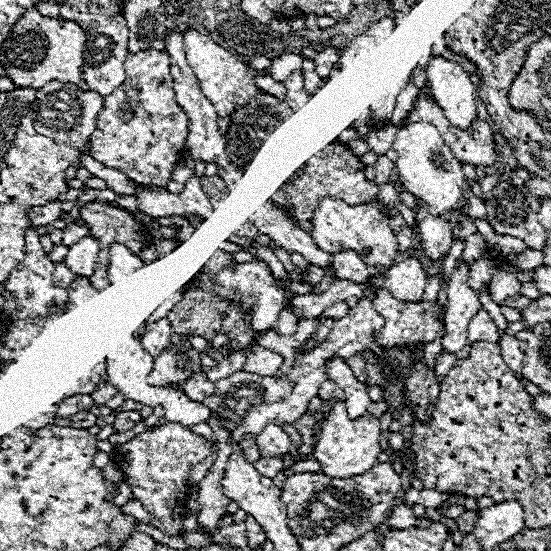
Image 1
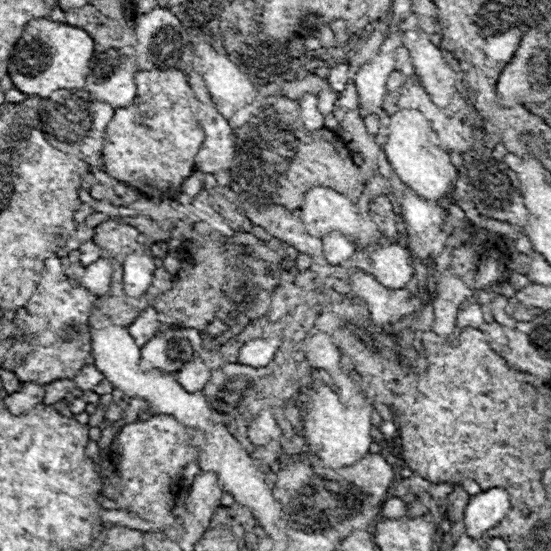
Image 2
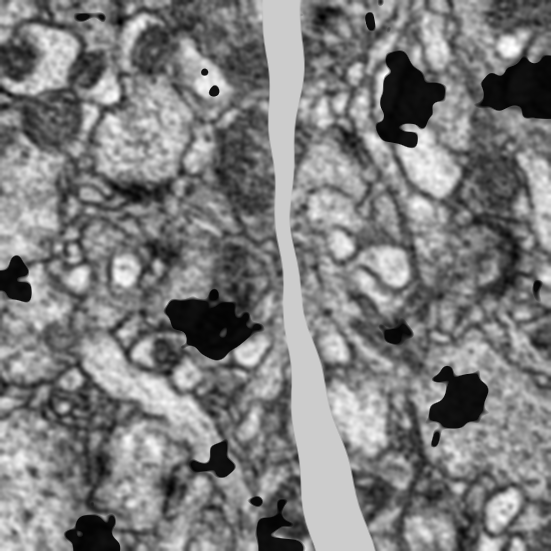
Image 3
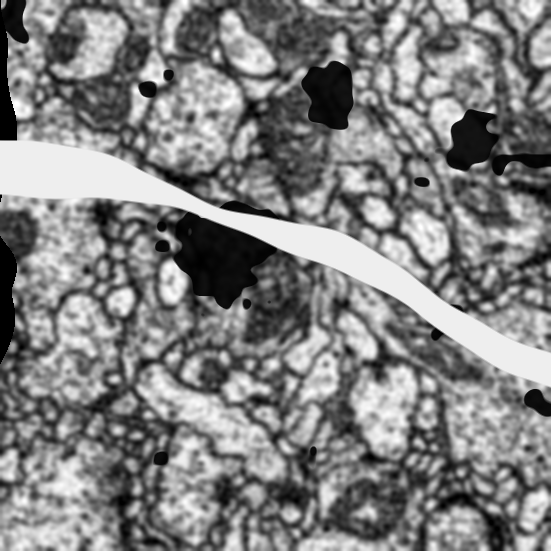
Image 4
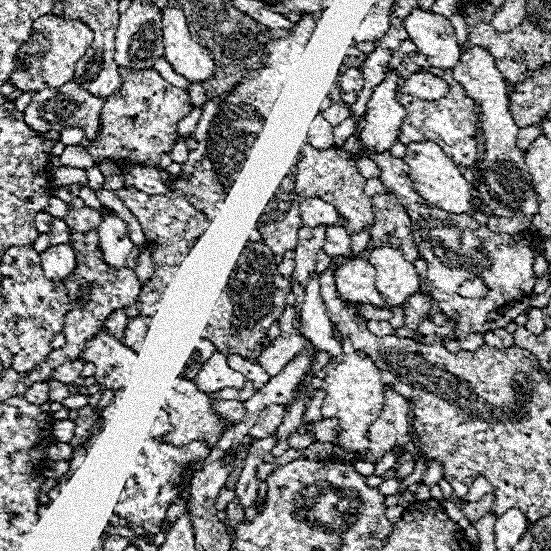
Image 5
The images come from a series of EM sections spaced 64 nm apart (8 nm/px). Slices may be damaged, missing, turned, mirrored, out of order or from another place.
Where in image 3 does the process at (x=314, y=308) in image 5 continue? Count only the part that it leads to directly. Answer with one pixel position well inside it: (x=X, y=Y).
(x=334, y=349)

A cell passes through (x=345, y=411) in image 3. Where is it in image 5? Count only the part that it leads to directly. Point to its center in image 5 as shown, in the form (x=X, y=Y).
(x=354, y=390)

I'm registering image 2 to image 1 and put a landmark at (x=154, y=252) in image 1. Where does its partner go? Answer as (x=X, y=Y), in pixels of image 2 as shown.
(x=165, y=265)

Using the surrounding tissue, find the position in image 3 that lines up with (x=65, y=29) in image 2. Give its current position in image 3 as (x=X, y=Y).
(x=52, y=31)

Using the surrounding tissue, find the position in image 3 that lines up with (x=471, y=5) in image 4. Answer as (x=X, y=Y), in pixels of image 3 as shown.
(x=451, y=40)

